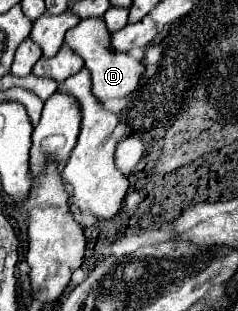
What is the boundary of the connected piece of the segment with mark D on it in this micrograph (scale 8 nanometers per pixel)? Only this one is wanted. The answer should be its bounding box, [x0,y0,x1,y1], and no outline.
[65,17,145,101]

